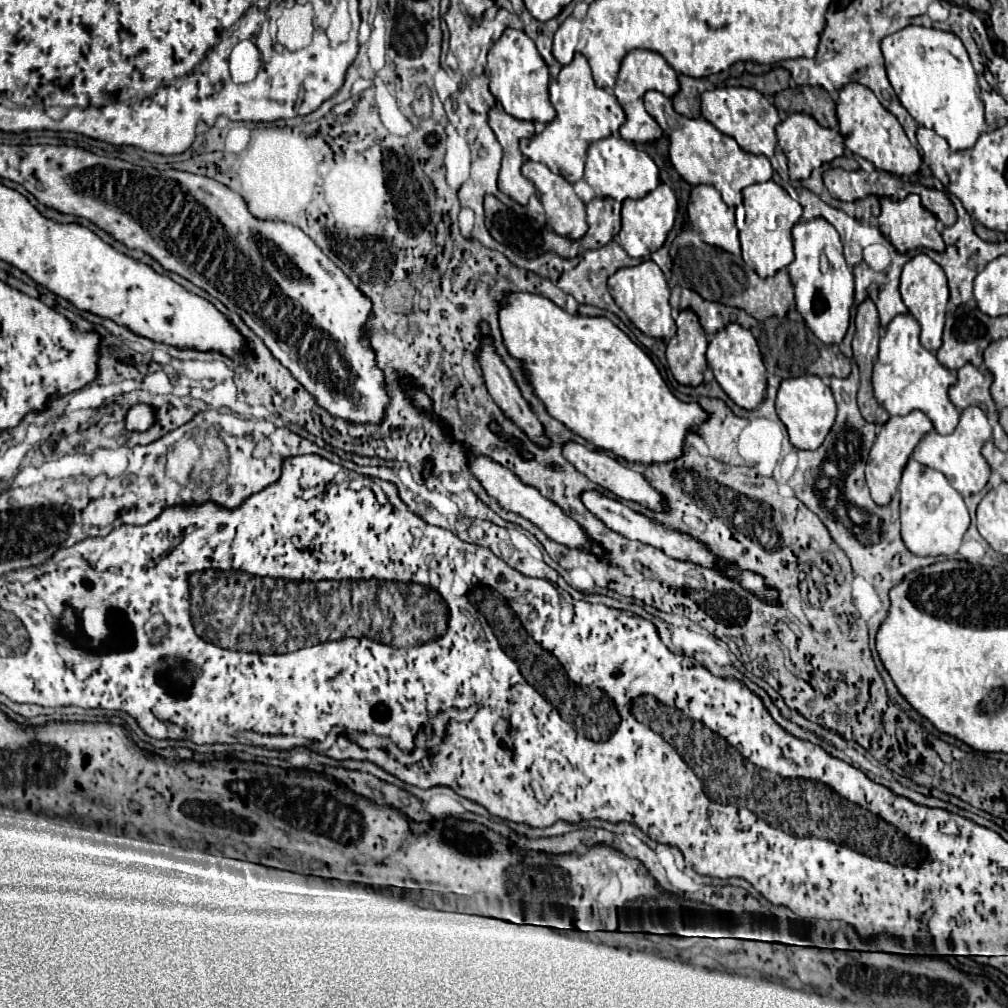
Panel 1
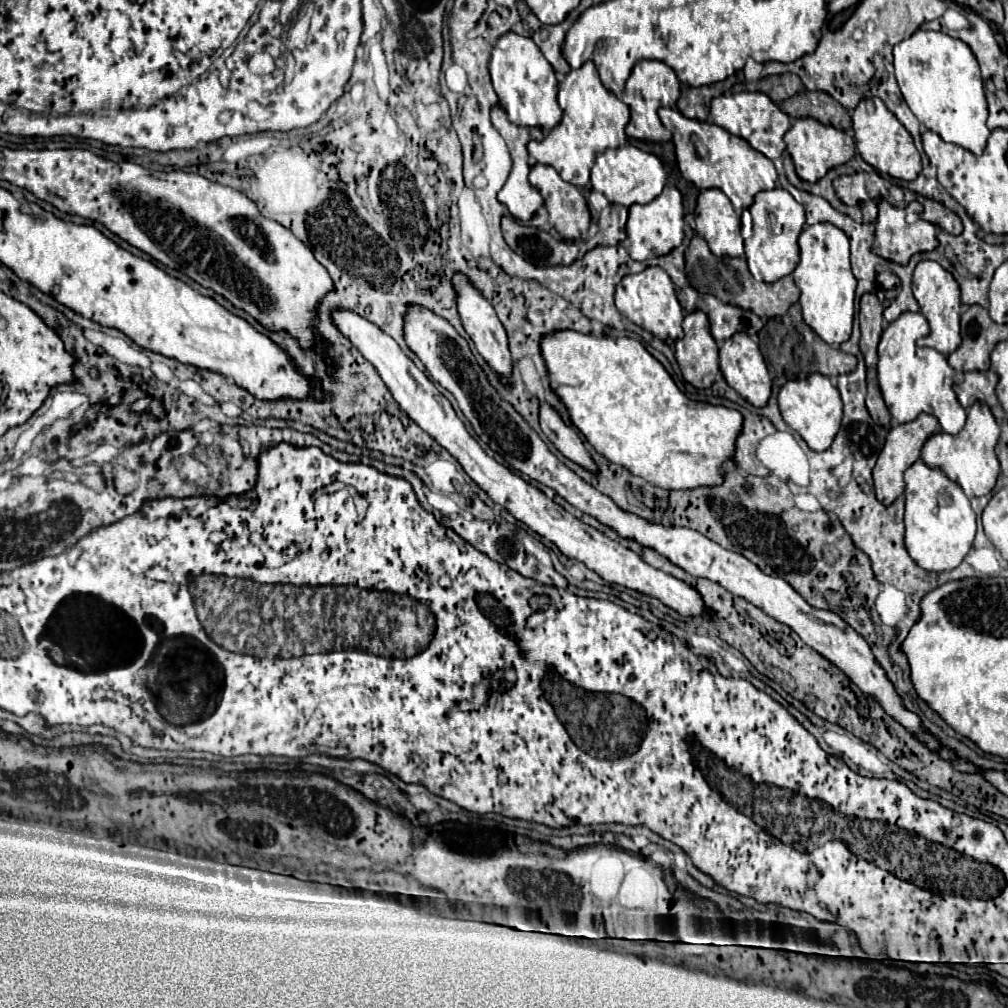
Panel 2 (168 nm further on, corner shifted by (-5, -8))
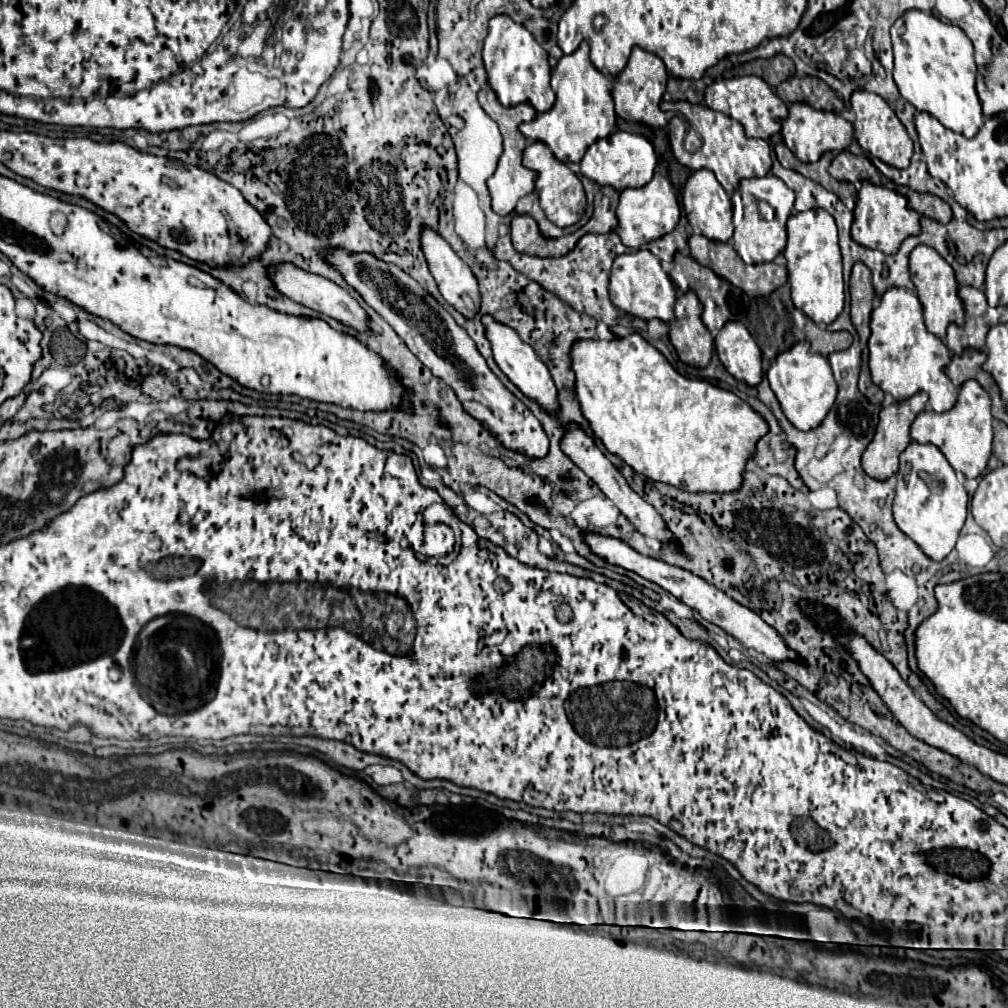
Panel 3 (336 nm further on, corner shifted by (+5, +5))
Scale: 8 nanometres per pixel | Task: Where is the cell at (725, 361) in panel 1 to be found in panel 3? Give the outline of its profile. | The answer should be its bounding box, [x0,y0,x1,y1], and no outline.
[715,320,761,386]

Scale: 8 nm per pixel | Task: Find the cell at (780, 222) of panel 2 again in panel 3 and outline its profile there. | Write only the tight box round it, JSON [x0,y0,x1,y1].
[731,174,795,264]

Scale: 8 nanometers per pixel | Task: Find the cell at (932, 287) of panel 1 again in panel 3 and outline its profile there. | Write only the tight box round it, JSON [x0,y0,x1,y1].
[909,246,965,340]

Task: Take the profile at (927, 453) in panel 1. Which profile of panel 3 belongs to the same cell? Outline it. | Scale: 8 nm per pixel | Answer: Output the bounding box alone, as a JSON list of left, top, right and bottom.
[911,380,992,478]

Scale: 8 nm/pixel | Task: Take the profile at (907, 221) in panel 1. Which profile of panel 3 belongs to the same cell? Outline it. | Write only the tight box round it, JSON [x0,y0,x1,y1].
[851,182,921,254]

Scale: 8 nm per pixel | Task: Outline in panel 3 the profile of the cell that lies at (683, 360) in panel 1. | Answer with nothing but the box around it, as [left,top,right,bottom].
[669,290,713,368]

